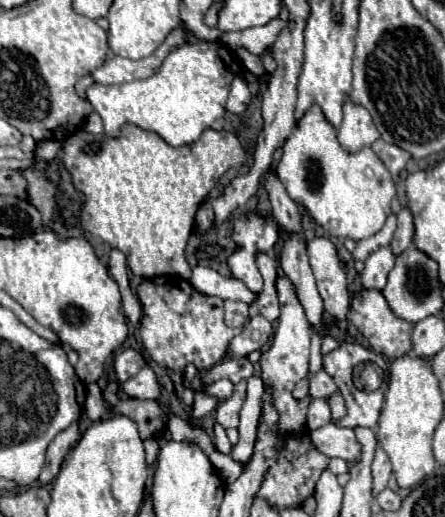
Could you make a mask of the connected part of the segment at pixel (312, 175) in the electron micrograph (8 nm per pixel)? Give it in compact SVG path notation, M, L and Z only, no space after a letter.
M311 105L305 111L297 121L295 133L285 141L277 177L289 197L331 237L349 237L353 241L367 239L381 231L385 219L391 215L391 199L397 193L389 169L371 147L347 153L339 145L337 131L325 119L319 105Z

